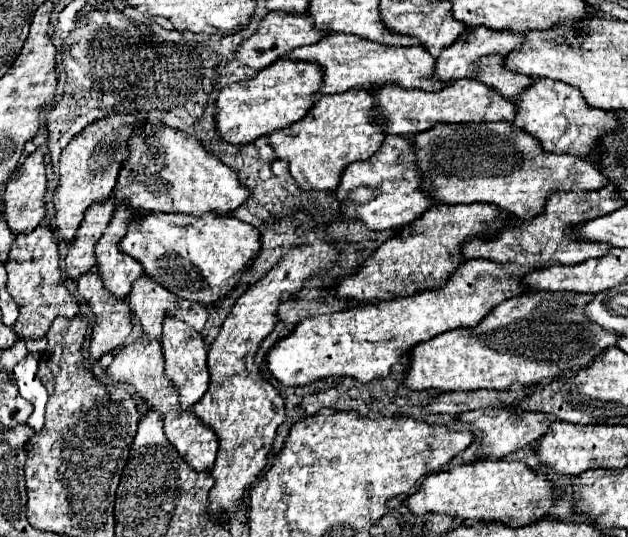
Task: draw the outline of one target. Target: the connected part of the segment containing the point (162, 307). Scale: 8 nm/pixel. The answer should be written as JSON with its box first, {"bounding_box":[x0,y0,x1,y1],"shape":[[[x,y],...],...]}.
{"bounding_box":[128,276,206,338],"shape":[[[140,276],[130,294],[128,294],[128,304],[132,308],[132,314],[134,318],[142,324],[142,330],[144,330],[144,336],[146,338],[162,338],[162,320],[166,316],[174,316],[174,318],[180,318],[184,320],[186,324],[190,324],[194,330],[202,330],[204,324],[206,324],[206,306],[202,304],[196,304],[196,302],[188,302],[184,298],[178,298],[176,294],[170,294],[170,290],[166,290],[164,286],[158,286],[158,282],[154,282],[152,278],[146,278],[146,276]]]}

